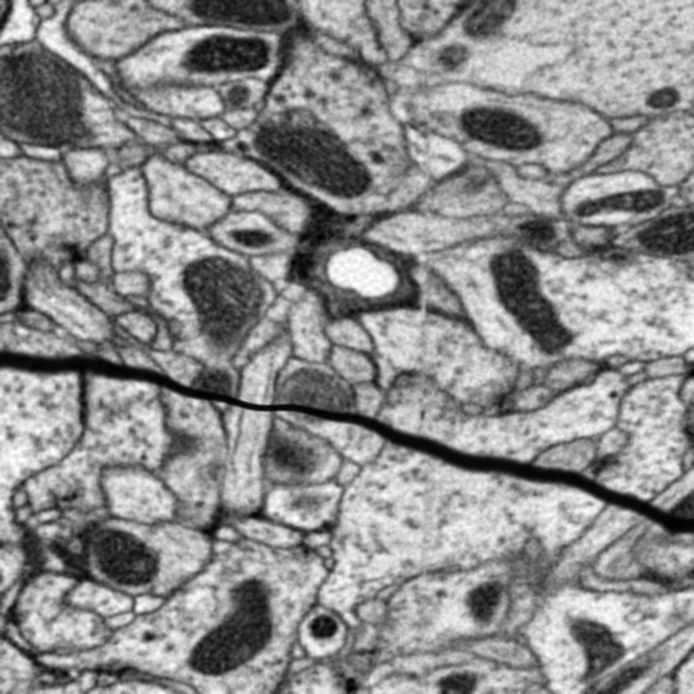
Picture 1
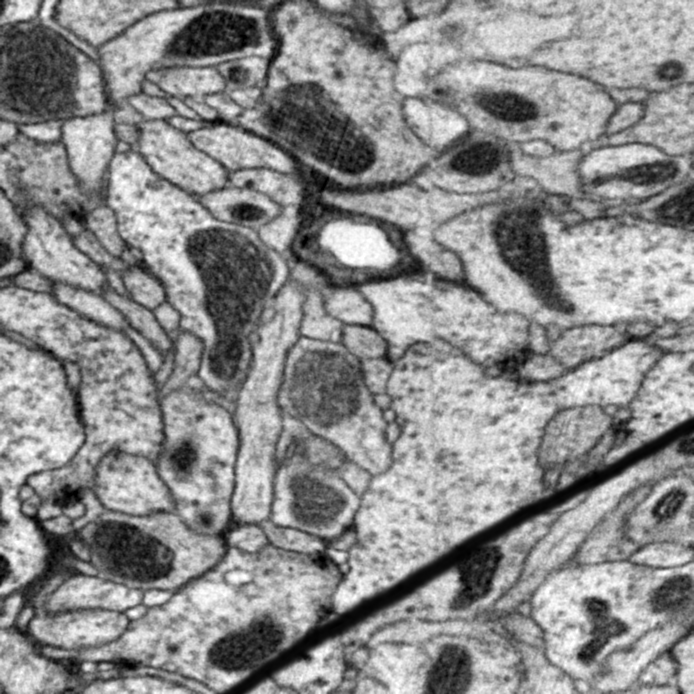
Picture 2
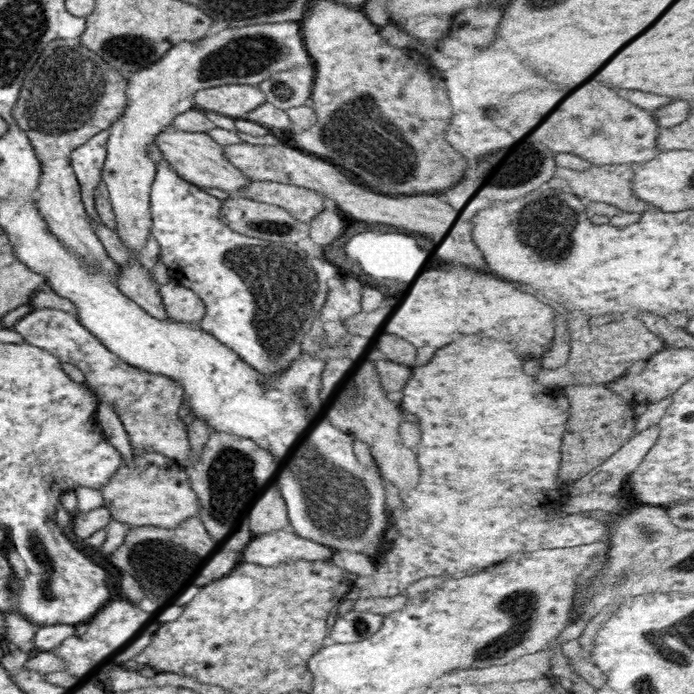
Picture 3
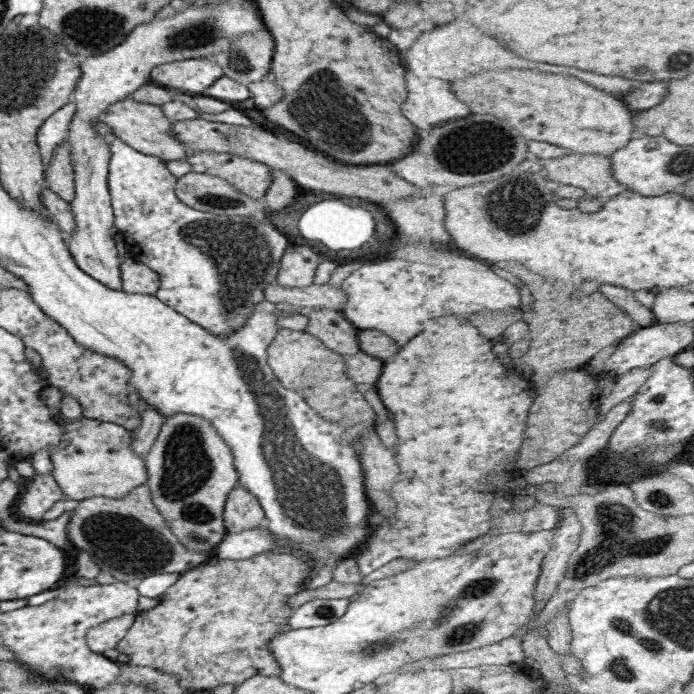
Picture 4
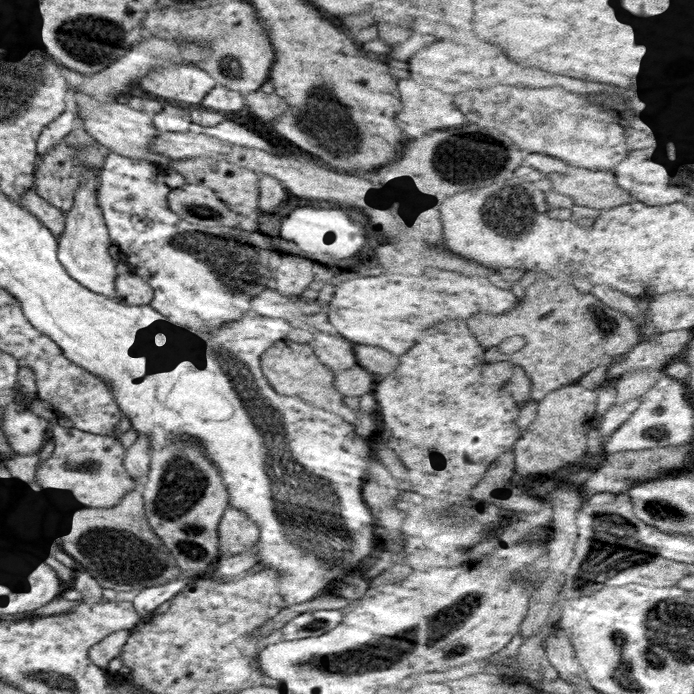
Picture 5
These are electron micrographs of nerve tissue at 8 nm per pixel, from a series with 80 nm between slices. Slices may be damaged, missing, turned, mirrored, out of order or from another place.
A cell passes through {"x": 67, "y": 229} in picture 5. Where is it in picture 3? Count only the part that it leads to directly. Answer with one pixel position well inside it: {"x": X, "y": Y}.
{"x": 243, "y": 56}

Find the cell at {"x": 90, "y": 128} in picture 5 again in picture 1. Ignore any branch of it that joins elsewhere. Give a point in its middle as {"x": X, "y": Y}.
{"x": 173, "y": 195}

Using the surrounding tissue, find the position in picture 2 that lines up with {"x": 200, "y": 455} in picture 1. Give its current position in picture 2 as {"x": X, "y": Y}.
{"x": 207, "y": 454}

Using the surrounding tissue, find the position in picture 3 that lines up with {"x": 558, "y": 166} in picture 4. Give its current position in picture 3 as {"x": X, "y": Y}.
{"x": 590, "y": 181}

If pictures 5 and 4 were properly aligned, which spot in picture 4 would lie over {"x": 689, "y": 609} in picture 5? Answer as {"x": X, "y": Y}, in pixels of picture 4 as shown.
{"x": 693, "y": 599}

